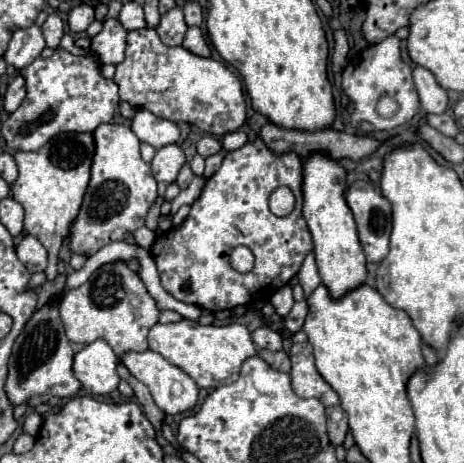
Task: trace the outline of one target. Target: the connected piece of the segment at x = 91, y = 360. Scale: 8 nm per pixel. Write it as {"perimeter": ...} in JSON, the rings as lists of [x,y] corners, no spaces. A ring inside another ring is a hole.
{"perimeter":[[[95,340],[75,354],[73,374],[87,394],[103,396],[117,388],[117,356],[105,340]]]}

